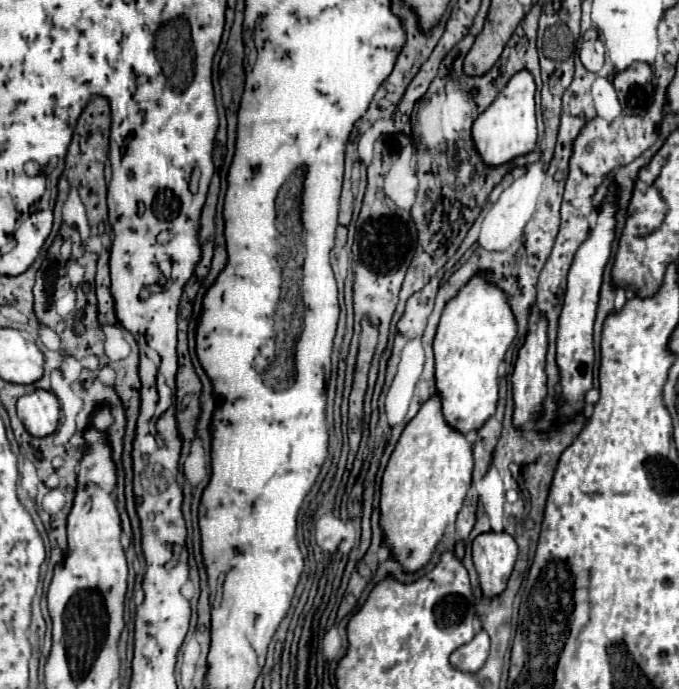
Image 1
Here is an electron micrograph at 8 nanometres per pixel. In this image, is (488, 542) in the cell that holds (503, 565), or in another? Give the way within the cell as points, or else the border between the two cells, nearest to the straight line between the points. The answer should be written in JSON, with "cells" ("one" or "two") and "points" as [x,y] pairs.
{"cells":"one","points":[[500,566]]}

